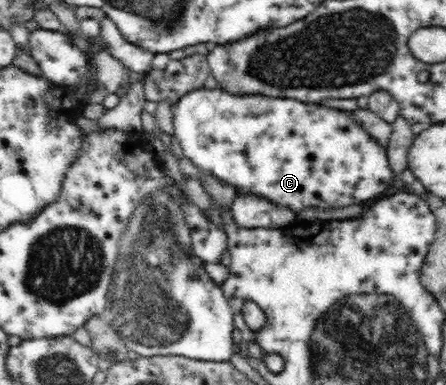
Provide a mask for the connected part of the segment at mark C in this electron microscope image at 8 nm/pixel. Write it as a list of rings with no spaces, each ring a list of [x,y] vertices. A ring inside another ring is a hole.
[[[197,89],[183,95],[175,105],[172,105],[174,136],[179,141],[183,155],[190,159],[198,169],[216,177],[219,184],[227,183],[237,189],[237,196],[253,195],[257,198],[269,200],[269,202],[283,208],[300,212],[306,207],[319,207],[321,209],[339,209],[350,205],[360,205],[361,201],[380,199],[380,196],[393,185],[395,174],[387,159],[387,148],[373,140],[353,117],[350,111],[333,109],[320,104],[304,103],[295,99],[281,97],[266,97],[265,95],[234,95],[223,89]]]

